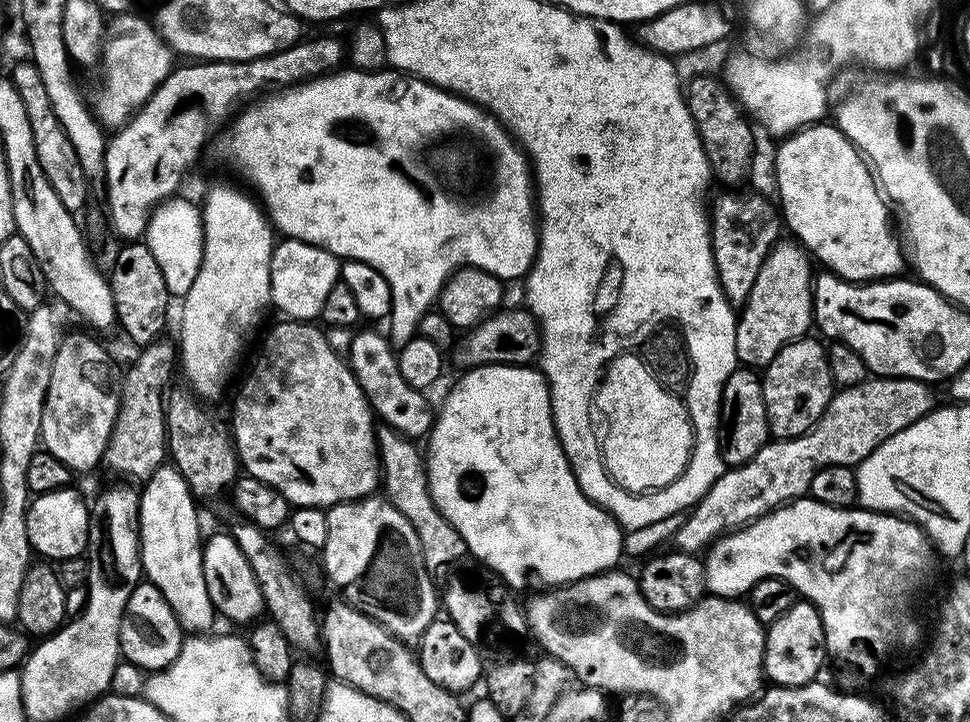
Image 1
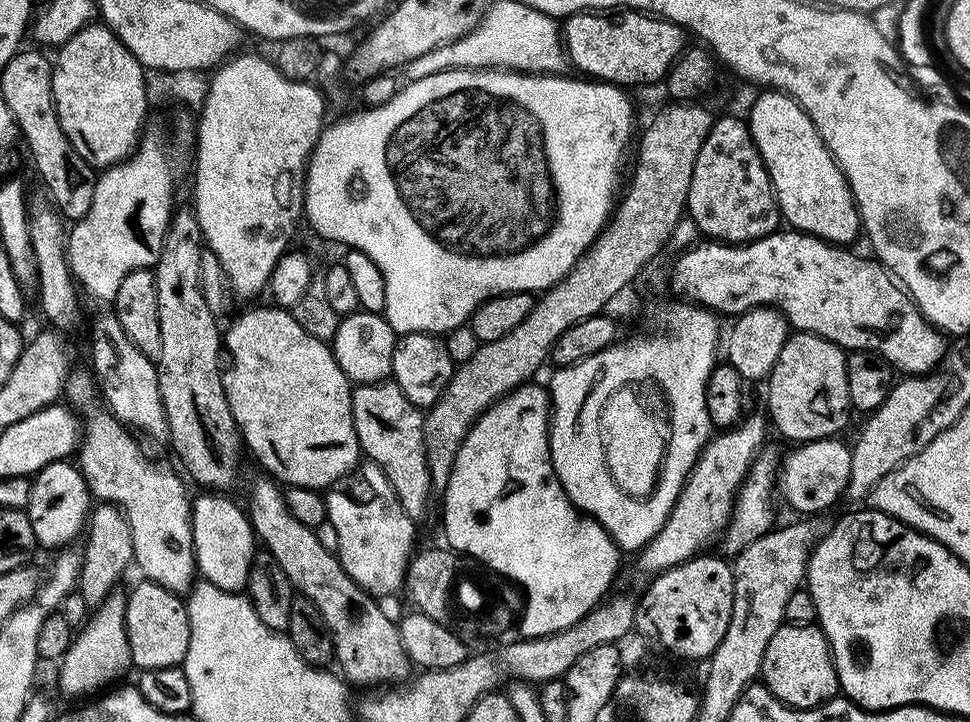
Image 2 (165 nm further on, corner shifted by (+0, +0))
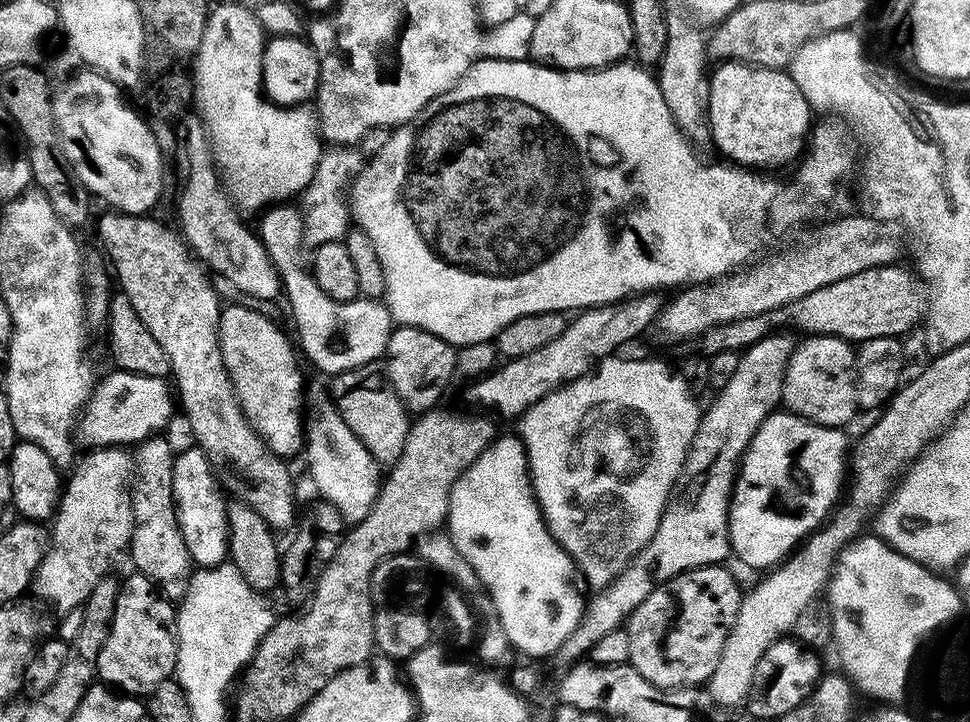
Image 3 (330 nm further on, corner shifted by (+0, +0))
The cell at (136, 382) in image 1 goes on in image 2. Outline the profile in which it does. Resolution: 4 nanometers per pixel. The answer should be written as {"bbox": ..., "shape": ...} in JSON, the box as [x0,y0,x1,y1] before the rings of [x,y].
{"bbox":[78,502,134,608],"shape":[[[102,502],[93,507],[85,538],[84,558],[78,570],[78,593],[89,608],[95,608],[117,587],[116,582],[124,570],[131,567],[134,540],[123,511],[111,502]]]}

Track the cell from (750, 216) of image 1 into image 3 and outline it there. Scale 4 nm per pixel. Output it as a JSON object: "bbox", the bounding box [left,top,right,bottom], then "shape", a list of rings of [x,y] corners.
{"bbox":[658,16,712,146],"shape":[[[684,16],[667,17],[668,37],[664,57],[658,65],[658,79],[662,98],[666,98],[666,106],[670,106],[676,129],[693,145],[701,146],[704,143],[707,145],[712,138],[712,131],[708,129],[710,83],[706,82],[710,61],[706,51],[705,33],[700,33],[701,25],[695,19]]]}

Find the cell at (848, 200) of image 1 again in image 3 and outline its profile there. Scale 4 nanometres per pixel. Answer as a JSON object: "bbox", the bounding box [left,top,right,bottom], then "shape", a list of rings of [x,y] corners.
{"bbox":[708,62,814,170],"shape":[[[720,62],[715,68],[710,76],[708,129],[712,131],[711,143],[717,144],[724,155],[721,157],[756,170],[776,168],[779,164],[790,163],[792,159],[795,161],[805,151],[814,112],[808,107],[808,99],[802,90],[798,90],[792,75],[778,68],[758,68],[739,62]]]}

